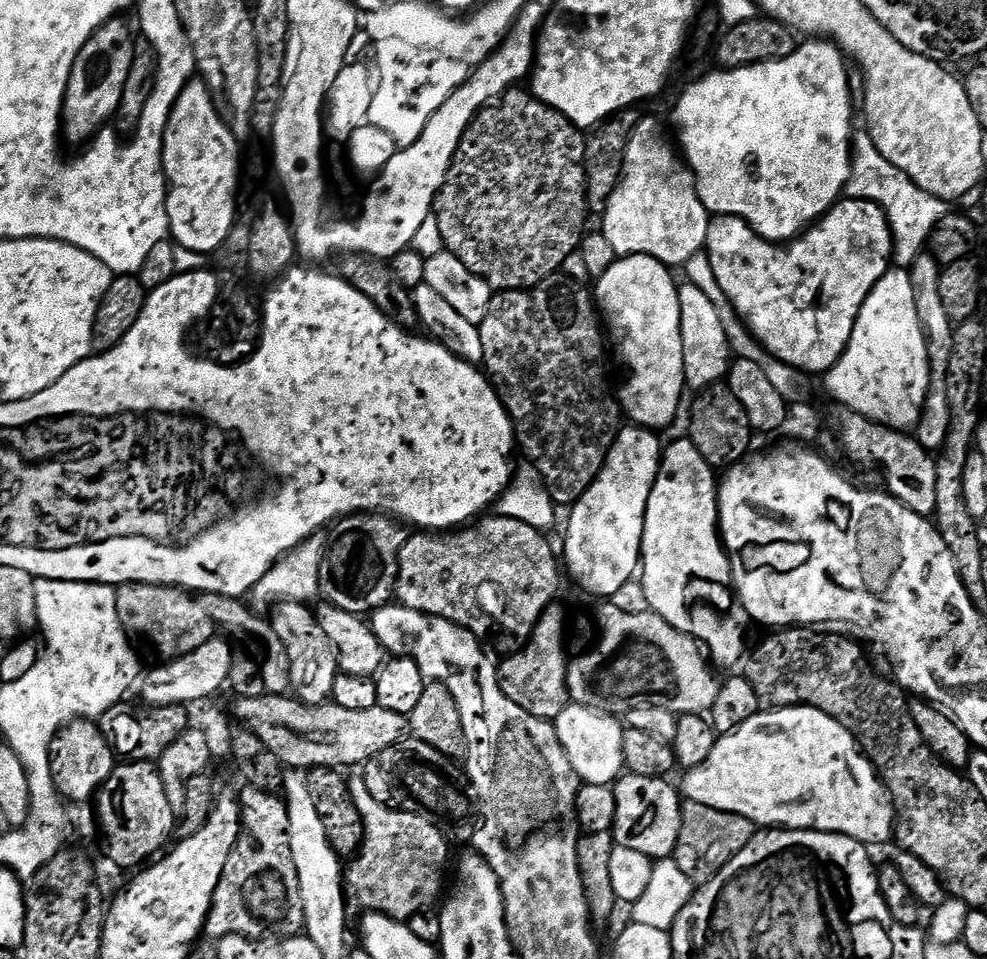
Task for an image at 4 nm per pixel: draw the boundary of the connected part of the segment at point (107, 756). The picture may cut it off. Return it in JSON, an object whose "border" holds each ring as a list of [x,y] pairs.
{"border":[[[91,719],[72,720],[65,728],[60,729],[50,746],[50,770],[54,786],[68,802],[88,799],[91,801],[99,793],[100,787],[110,778],[117,763],[118,757],[112,751],[112,745],[100,732],[99,723]]]}

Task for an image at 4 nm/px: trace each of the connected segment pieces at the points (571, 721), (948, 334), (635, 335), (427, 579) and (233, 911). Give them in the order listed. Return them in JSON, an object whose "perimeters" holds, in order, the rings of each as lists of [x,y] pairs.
{"perimeters":[[[[569,703],[568,707],[562,710],[562,714],[558,714],[554,723],[558,742],[566,750],[570,766],[574,766],[576,775],[583,783],[611,785],[625,771],[622,738],[626,728],[615,715],[598,712],[595,708],[587,708],[581,704]]],[[[923,252],[913,261],[908,269],[911,286],[914,288],[914,306],[918,310],[918,322],[924,331],[928,343],[928,361],[930,362],[930,386],[926,394],[926,402],[920,410],[920,422],[914,429],[918,443],[930,453],[937,453],[946,442],[946,430],[950,430],[950,401],[946,399],[946,366],[950,366],[950,349],[954,346],[954,322],[942,307],[939,297],[941,265],[931,256]]],[[[638,254],[619,257],[595,281],[594,303],[606,321],[611,347],[616,347],[616,360],[624,371],[618,403],[623,415],[643,429],[666,427],[686,393],[679,287],[668,272],[669,265],[658,262],[658,258]]],[[[488,514],[477,519],[471,526],[461,527],[459,530],[448,530],[443,534],[437,534],[431,530],[420,530],[409,535],[408,541],[402,546],[400,555],[400,565],[398,566],[398,578],[396,579],[395,599],[399,603],[405,604],[410,610],[418,610],[426,614],[436,615],[438,618],[448,619],[452,623],[460,624],[468,628],[479,638],[485,641],[496,640],[496,644],[501,648],[501,653],[511,654],[521,647],[522,642],[527,642],[532,636],[532,631],[536,629],[536,624],[540,620],[542,613],[553,607],[556,595],[560,592],[560,574],[562,568],[558,563],[558,552],[552,549],[552,544],[543,531],[535,529],[534,526],[520,522],[516,518],[504,517],[497,514]]],[[[245,787],[244,793],[239,793],[238,799],[242,809],[242,827],[240,837],[226,862],[226,870],[222,870],[222,878],[218,882],[218,890],[214,890],[214,900],[212,909],[208,914],[208,921],[204,924],[204,932],[213,936],[213,941],[219,942],[223,936],[248,936],[252,940],[263,940],[265,938],[283,938],[286,936],[295,936],[303,929],[304,911],[302,910],[302,894],[296,885],[298,870],[294,870],[294,858],[290,854],[290,822],[288,821],[287,803],[279,795],[271,792],[259,792],[257,788]]]]}

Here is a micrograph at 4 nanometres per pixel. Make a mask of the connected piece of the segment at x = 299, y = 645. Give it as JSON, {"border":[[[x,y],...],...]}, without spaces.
{"border":[[[298,602],[278,604],[270,613],[270,623],[285,648],[289,682],[295,699],[303,704],[325,703],[332,695],[340,667],[330,638],[326,638],[322,626],[316,621],[315,611],[309,605]]]}

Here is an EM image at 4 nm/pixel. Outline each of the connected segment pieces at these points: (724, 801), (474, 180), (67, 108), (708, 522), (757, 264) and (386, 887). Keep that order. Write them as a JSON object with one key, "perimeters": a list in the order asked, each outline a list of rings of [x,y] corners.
{"perimeters":[[[[777,708],[775,710],[761,710],[757,712],[750,722],[742,722],[738,730],[730,734],[720,736],[716,741],[714,750],[710,750],[710,758],[702,762],[702,766],[689,768],[683,773],[684,788],[682,784],[682,796],[685,801],[701,804],[702,806],[714,806],[714,810],[726,810],[730,814],[738,814],[746,818],[751,824],[763,826],[765,829],[773,828],[807,828],[809,832],[837,832],[843,836],[849,836],[865,846],[872,844],[884,844],[893,839],[896,830],[896,807],[892,805],[892,796],[888,793],[888,787],[880,779],[875,764],[860,750],[851,732],[842,727],[834,718],[822,714],[817,708]]],[[[509,90],[503,97],[478,113],[470,122],[466,134],[460,143],[458,159],[453,163],[448,172],[446,182],[441,186],[436,195],[434,215],[438,222],[438,230],[444,232],[444,247],[451,250],[459,260],[463,260],[467,268],[471,268],[474,274],[478,274],[496,292],[518,292],[537,288],[557,275],[556,272],[568,259],[573,259],[574,253],[579,249],[581,240],[586,235],[584,223],[590,217],[588,197],[586,195],[586,173],[584,170],[584,145],[586,136],[581,129],[569,122],[558,110],[543,104],[531,91]]],[[[123,19],[108,20],[88,39],[72,67],[68,92],[64,95],[62,136],[72,144],[83,145],[91,141],[108,120],[117,115],[122,102],[122,86],[126,86],[126,74],[130,74],[130,62],[134,62],[136,40],[123,24]]],[[[681,438],[663,449],[657,480],[650,490],[646,506],[638,581],[644,587],[651,611],[670,622],[674,630],[695,638],[706,649],[711,663],[719,666],[738,663],[740,655],[742,660],[745,655],[744,635],[748,632],[750,621],[732,583],[732,564],[720,538],[717,491],[717,473],[708,465],[706,458],[698,454],[698,446],[694,446],[692,440]]],[[[844,198],[837,202],[828,212],[824,213],[811,228],[801,232],[787,246],[764,240],[746,221],[740,220],[736,216],[716,216],[708,226],[706,253],[709,256],[710,266],[713,267],[714,276],[721,286],[722,292],[726,294],[726,298],[732,303],[734,310],[740,316],[745,327],[759,340],[762,347],[774,358],[788,364],[790,367],[800,369],[805,374],[812,374],[812,372],[824,374],[827,373],[828,369],[836,365],[838,358],[844,353],[844,347],[850,342],[850,334],[854,330],[854,322],[858,318],[860,308],[866,302],[870,290],[874,290],[876,283],[888,273],[890,261],[892,260],[892,231],[888,226],[888,220],[884,216],[883,210],[877,204],[869,200]]],[[[356,774],[354,778],[352,776],[350,785],[354,805],[357,806],[358,814],[364,822],[364,838],[363,844],[351,861],[353,864],[349,868],[347,865],[343,873],[347,895],[351,903],[353,900],[358,907],[364,908],[365,913],[380,912],[392,920],[411,921],[411,916],[416,916],[423,908],[430,907],[436,899],[439,901],[445,891],[444,875],[447,872],[449,875],[450,872],[450,860],[448,864],[450,841],[438,826],[434,826],[426,818],[407,810],[387,808],[379,803],[367,789],[363,775]]]]}

